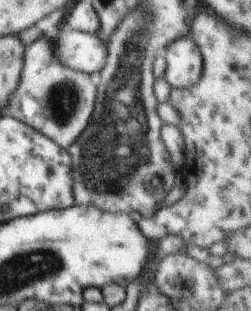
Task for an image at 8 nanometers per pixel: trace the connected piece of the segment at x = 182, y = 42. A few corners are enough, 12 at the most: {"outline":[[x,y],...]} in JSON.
{"outline":[[189,36],[163,51],[164,79],[175,89],[193,87],[203,59]]}

